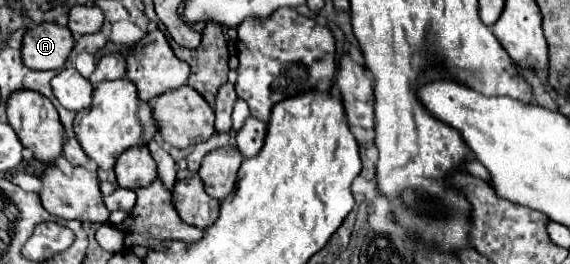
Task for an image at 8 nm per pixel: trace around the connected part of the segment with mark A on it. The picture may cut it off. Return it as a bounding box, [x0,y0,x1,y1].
[22,22,74,70]

